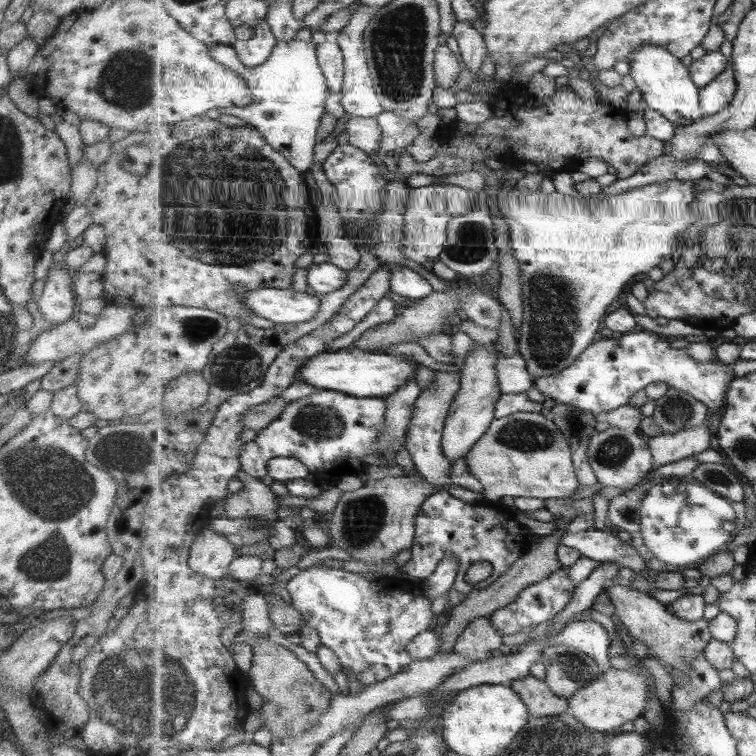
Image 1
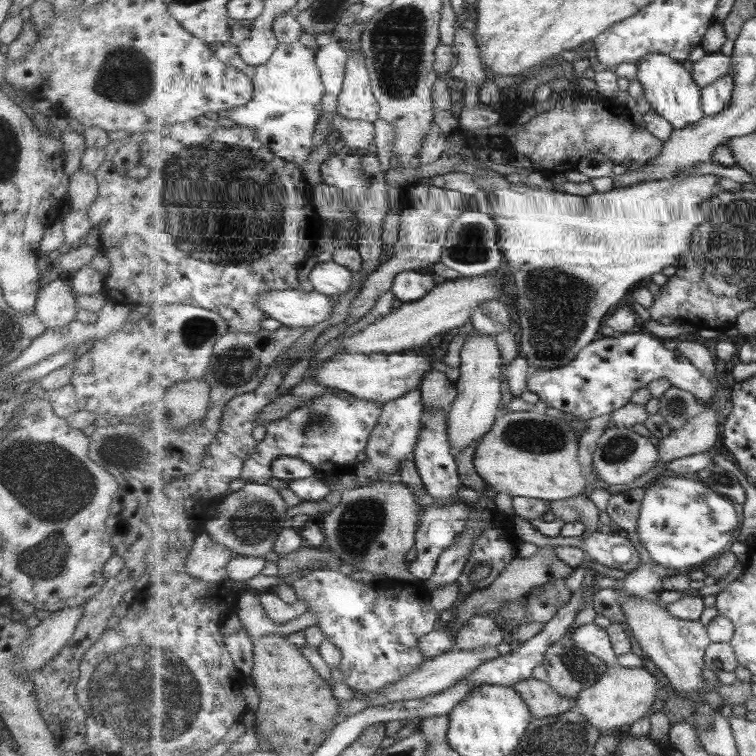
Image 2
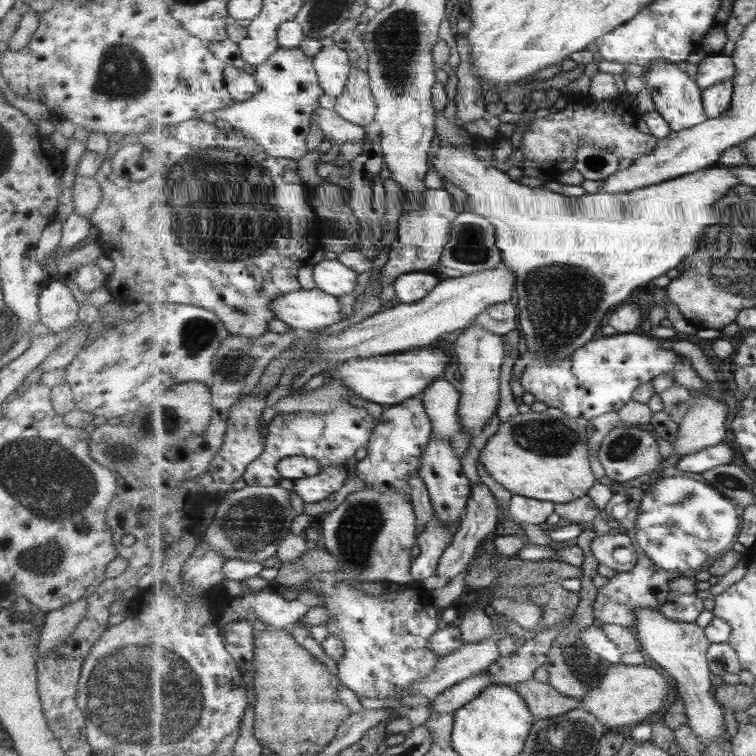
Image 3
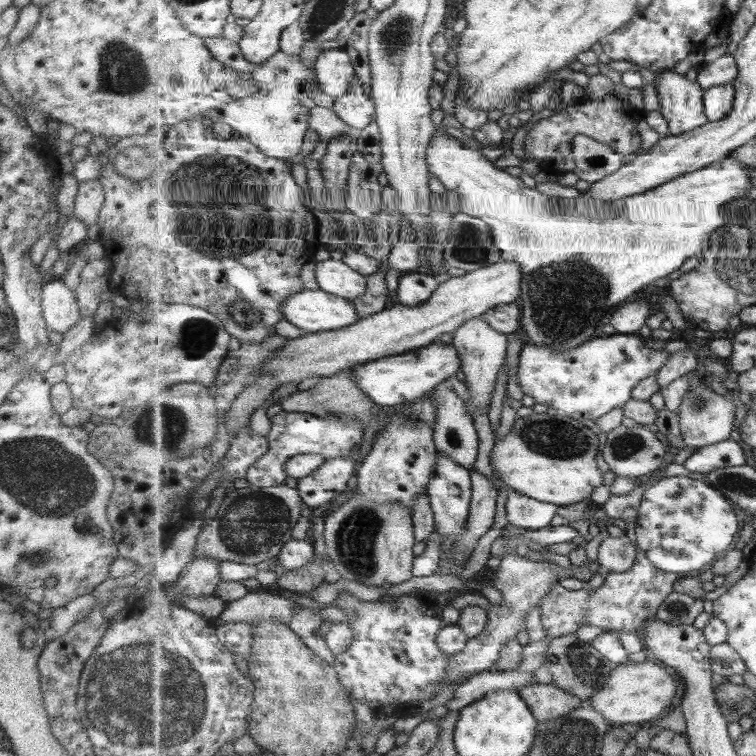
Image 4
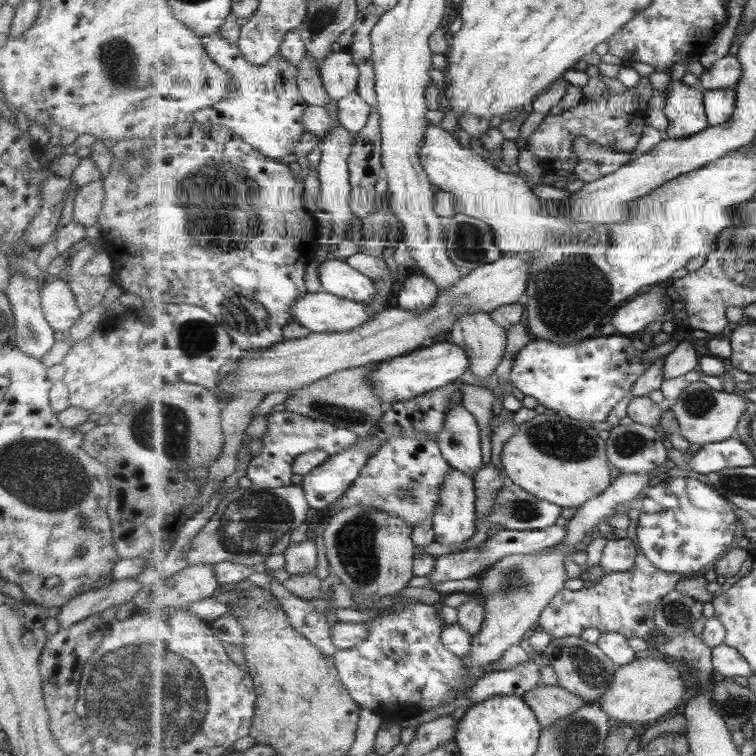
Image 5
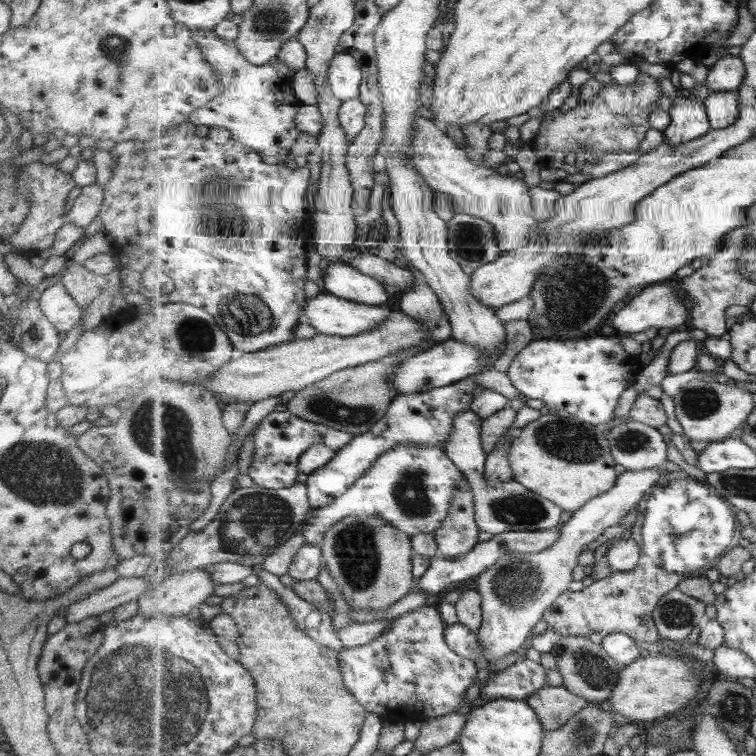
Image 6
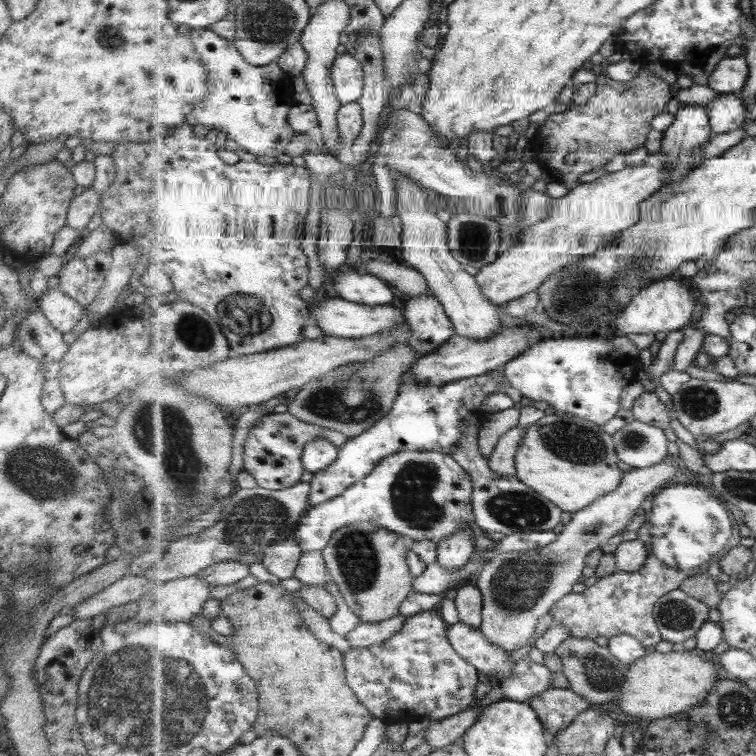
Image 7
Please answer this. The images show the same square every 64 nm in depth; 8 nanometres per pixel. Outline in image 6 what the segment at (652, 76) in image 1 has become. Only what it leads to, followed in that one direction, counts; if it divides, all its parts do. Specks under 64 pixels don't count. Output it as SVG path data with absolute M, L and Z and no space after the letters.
M679 87L677 98L673 100L671 124L663 133L664 142L671 147L679 147L699 138L712 130L705 101L690 95L691 90Z

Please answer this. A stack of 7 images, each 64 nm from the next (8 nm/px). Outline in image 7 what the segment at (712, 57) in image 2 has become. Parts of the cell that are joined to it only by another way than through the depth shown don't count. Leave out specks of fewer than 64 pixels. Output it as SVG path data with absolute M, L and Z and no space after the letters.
M745 51L733 57L724 57L714 68L708 86L717 93L740 94L749 78L749 63Z

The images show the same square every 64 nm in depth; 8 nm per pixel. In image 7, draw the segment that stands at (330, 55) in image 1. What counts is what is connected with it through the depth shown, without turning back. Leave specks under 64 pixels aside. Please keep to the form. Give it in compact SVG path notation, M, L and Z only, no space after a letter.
M349 53L339 55L332 68L332 79L341 104L358 102L362 97L365 81L360 59Z

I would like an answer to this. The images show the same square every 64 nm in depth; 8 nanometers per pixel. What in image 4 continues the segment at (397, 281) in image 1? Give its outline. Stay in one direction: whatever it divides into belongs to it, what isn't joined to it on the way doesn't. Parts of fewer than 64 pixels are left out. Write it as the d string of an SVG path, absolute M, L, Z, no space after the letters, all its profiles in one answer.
M428 271L406 273L397 290L398 302L405 306L421 306L439 289L441 280Z

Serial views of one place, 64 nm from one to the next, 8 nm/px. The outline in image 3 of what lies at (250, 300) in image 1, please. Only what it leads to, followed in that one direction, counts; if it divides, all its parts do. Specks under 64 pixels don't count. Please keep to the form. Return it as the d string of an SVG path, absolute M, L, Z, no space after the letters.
M317 287L273 299L271 310L275 311L276 318L300 333L325 330L343 320L339 298Z

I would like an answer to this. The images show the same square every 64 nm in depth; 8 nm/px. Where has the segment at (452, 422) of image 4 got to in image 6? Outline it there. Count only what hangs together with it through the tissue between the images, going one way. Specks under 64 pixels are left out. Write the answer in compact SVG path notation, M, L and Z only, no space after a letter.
M467 410L467 412L457 414L453 418L453 422L454 430L445 442L444 450L473 486L477 512L476 520L481 532L489 532L493 535L511 532L511 530L533 532L533 530L555 528L561 522L563 509L551 500L537 494L534 490L529 490L523 483L511 479L509 482L501 483L495 487L487 485L485 478L483 478L488 457L488 453L483 448L483 419L475 411Z

